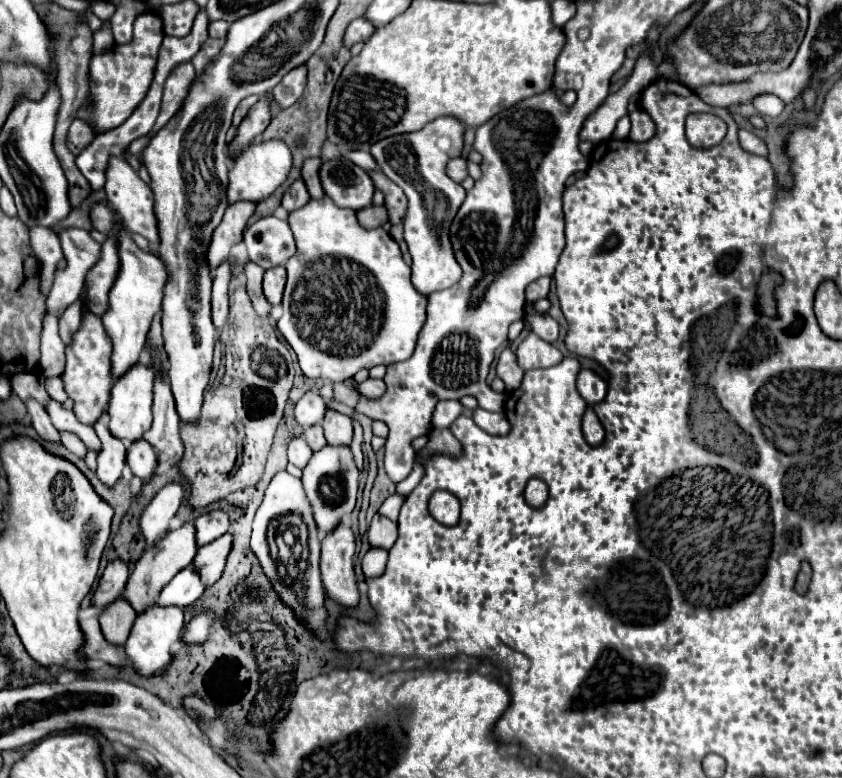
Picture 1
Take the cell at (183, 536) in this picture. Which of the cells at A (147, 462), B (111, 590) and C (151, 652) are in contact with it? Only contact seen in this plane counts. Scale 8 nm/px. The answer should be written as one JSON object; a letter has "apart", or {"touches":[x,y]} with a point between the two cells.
{"A":"apart","B":{"touches":[126,583]},"C":{"touches":[146,608]}}

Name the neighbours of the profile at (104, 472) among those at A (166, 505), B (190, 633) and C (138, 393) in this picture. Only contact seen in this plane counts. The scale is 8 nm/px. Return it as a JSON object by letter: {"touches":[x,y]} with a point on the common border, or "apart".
{"A":"apart","B":"apart","C":{"touches":[115,436]}}

